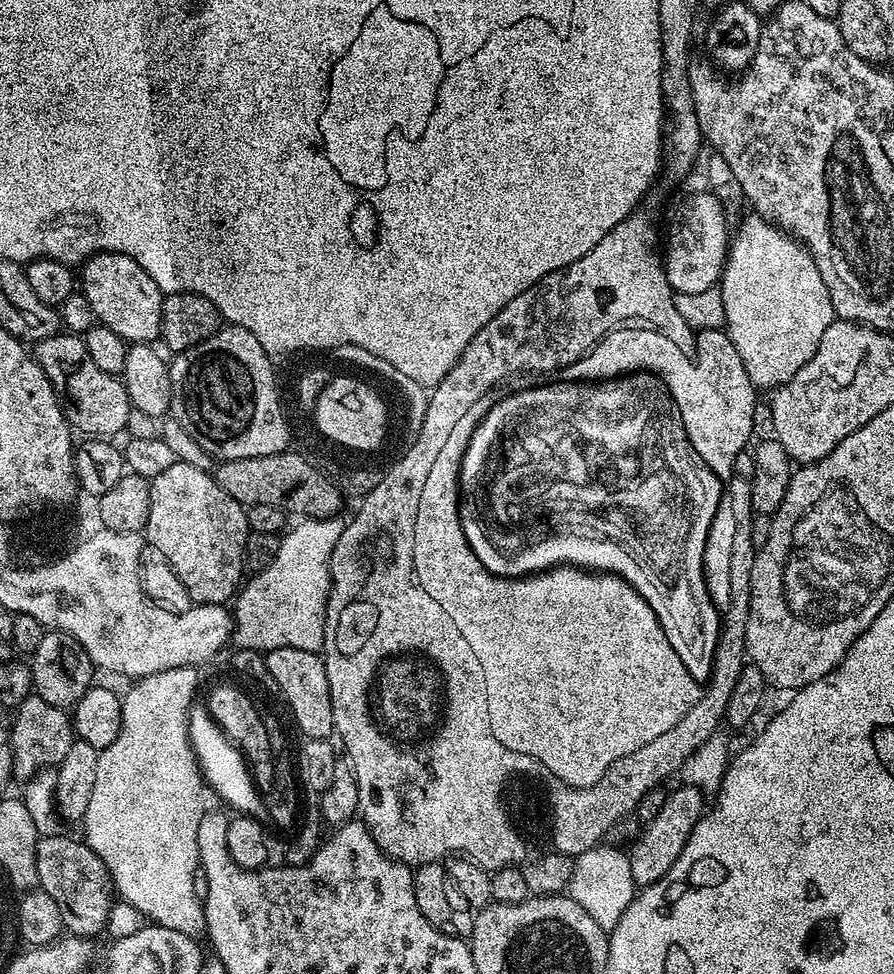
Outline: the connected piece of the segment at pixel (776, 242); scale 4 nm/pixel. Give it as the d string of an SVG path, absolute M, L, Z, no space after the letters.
M748 214L741 222L740 229L731 233L728 261L724 263L718 287L725 306L723 327L732 339L738 358L742 358L742 366L746 366L746 374L753 388L757 390L775 390L790 382L790 378L794 378L794 374L798 374L798 370L802 370L802 366L814 358L814 350L818 350L822 334L826 334L834 319L826 282L822 282L822 274L818 274L818 266L814 266L812 255L800 241L792 239L787 232L780 231L775 224L769 224L755 214Z

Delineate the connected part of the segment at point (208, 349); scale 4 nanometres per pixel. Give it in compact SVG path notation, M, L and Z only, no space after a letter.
M221 327L206 342L179 353L171 361L168 369L172 383L171 415L180 418L185 412L188 416L200 416L204 424L185 423L185 432L202 450L221 461L285 451L289 447L288 420L280 405L272 360L250 330Z

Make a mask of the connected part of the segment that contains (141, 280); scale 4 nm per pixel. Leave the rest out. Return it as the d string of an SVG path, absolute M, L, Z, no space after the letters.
M95 252L79 269L78 288L89 302L95 319L129 345L152 344L159 337L165 293L134 258L117 252Z

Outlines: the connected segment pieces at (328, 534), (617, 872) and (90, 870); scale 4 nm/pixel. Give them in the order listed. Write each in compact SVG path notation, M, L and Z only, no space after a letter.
M339 515L324 520L304 518L297 528L289 527L283 533L274 562L255 573L235 597L231 643L237 649L252 648L263 654L282 646L311 652L323 649L328 591L332 589L332 555L338 538L346 531L345 521L343 524L340 519Z
M597 846L575 857L573 873L566 889L567 895L606 930L618 926L618 918L626 914L626 906L630 906L637 891L634 874L630 874L628 852L611 846Z
M40 836L36 841L36 865L38 866L39 891L50 894L54 902L58 902L58 910L62 914L65 929L73 936L96 938L107 926L108 915L114 903L112 879L98 854L83 839L75 840L72 836Z

